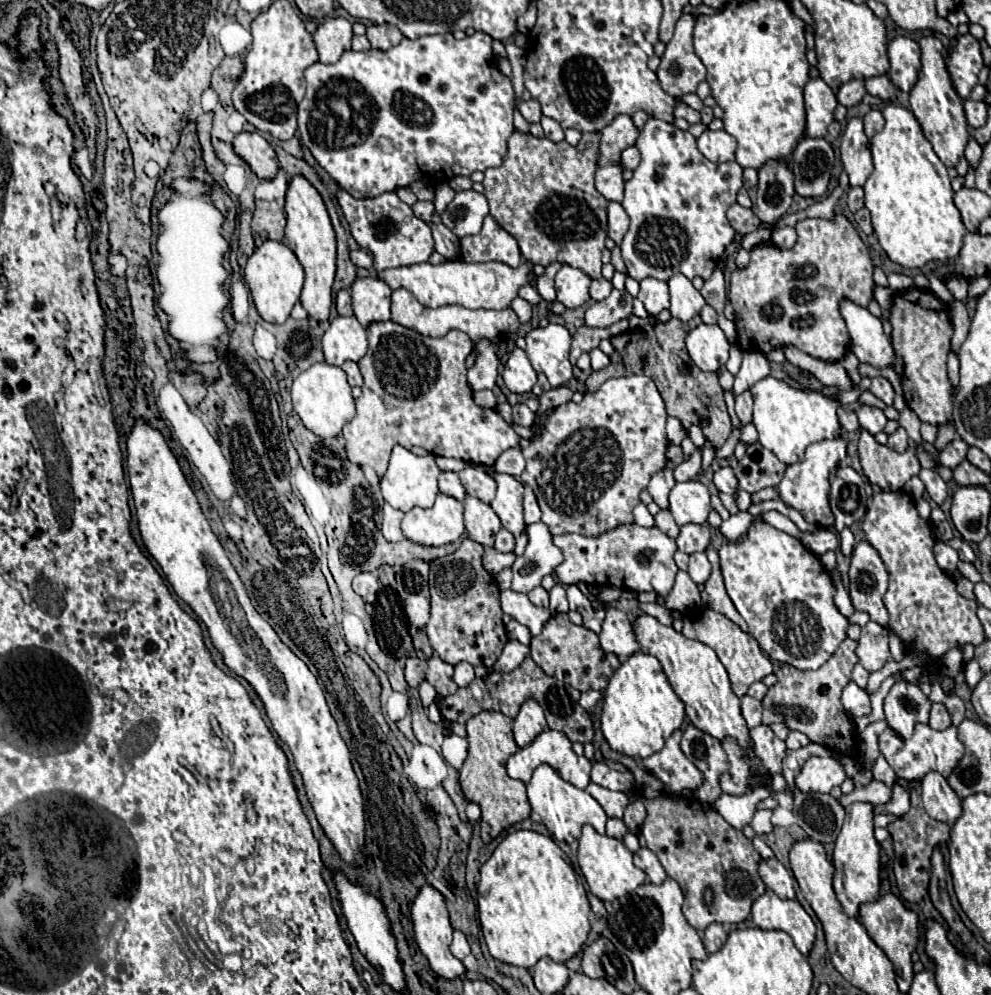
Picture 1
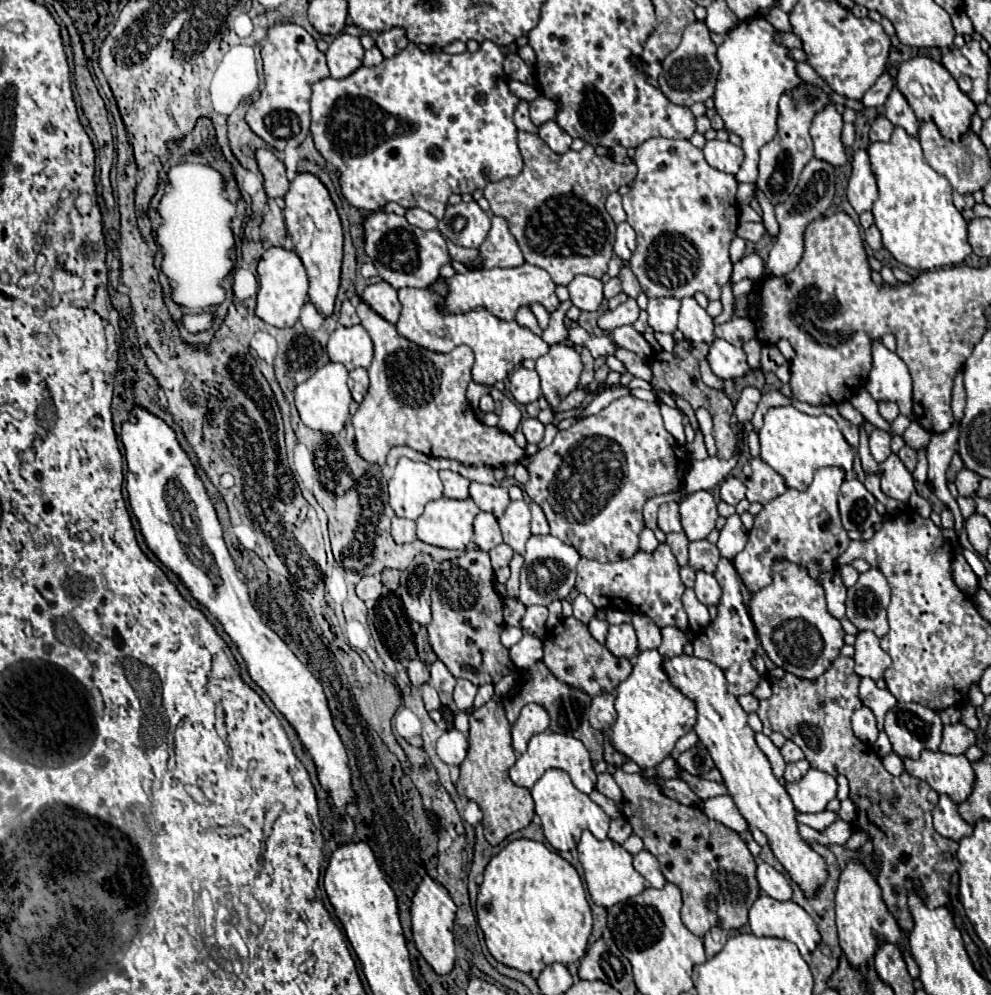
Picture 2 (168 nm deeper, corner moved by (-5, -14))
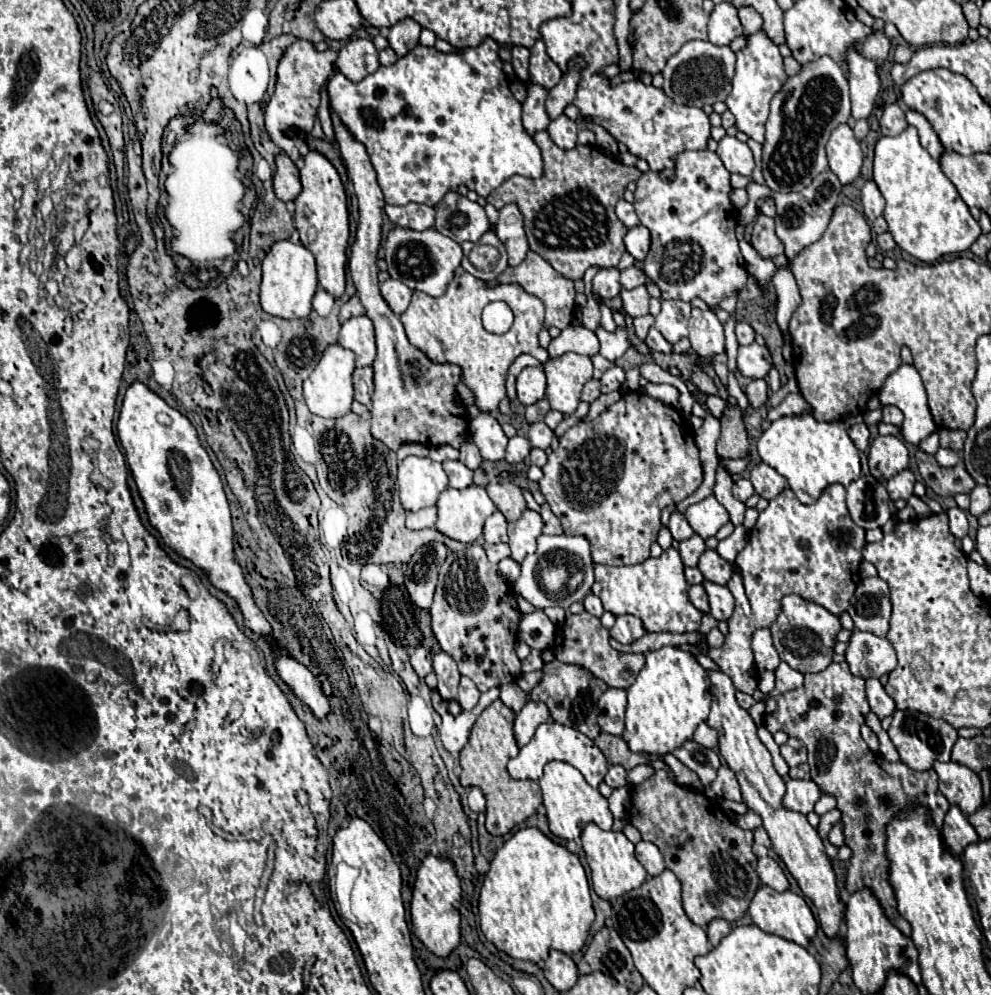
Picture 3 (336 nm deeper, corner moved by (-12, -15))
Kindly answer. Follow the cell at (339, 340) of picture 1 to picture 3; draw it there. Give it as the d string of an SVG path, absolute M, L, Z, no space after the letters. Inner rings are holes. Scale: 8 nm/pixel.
M367 315L351 317L341 325L339 343L345 349L351 349L357 357L357 367L371 365L375 361L375 335L373 335L373 323Z

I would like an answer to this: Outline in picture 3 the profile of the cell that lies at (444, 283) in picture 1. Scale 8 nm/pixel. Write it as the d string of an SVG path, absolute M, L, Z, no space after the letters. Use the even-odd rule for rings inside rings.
M527 251L527 257L523 259L521 265L517 267L507 267L505 273L501 273L497 279L497 283L519 283L525 287L527 293L539 297L545 303L545 323L543 327L557 327L557 329L565 329L571 325L573 317L575 317L575 289L573 289L573 281L559 275L551 263L547 263L547 259L543 259L541 255L535 255L535 251Z

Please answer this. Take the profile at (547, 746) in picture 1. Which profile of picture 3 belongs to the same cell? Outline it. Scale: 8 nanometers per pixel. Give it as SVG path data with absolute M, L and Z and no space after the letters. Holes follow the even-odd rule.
M551 721L551 723L541 723L537 727L533 739L519 749L517 757L513 757L509 761L509 775L513 779L535 779L537 781L537 779L543 777L545 763L555 761L555 759L565 761L565 763L573 765L575 769L579 769L591 787L597 787L603 781L603 777L607 775L607 769L609 769L605 755L587 735L583 735L581 731L575 731L573 727L563 727L561 723Z

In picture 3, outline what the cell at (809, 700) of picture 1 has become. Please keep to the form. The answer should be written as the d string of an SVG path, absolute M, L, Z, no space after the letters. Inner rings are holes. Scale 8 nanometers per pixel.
M831 663L827 669L819 671L819 673L811 673L805 675L805 685L793 691L787 691L783 695L777 695L773 699L767 701L767 711L765 711L765 727L775 733L775 731L785 731L789 737L797 737L807 745L809 751L809 773L811 779L817 783L817 787L825 793L825 795L833 795L837 799L837 809L841 811L841 823L843 823L843 837L845 837L845 845L853 851L849 865L847 865L847 875L845 875L845 889L849 893L861 891L861 889L869 889L881 903L887 919L903 933L903 935L911 935L911 925L899 915L897 911L897 901L895 901L895 893L889 885L887 873L889 873L889 861L885 855L885 825L891 821L891 817L905 805L909 803L921 803L929 809L931 819L937 823L937 827L943 825L943 817L949 809L947 799L943 797L943 793L937 789L937 773L933 769L929 771L911 771L903 761L891 763L885 761L883 757L875 755L869 751L867 743L861 739L859 735L859 727L865 723L865 715L869 713L869 703L865 693L865 679L855 677L847 663ZM885 801L891 801L891 805L887 805Z

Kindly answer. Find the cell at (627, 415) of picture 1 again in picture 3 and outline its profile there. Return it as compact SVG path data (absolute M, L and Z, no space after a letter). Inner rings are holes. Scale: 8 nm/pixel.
M645 391L623 393L621 399L617 403L613 403L613 405L609 405L597 419L593 419L593 421L579 421L575 427L571 427L559 439L557 449L549 455L549 461L543 467L543 473L545 473L545 477L539 481L541 493L543 493L545 501L549 503L551 511L559 517L559 521L563 525L563 531L567 535L581 535L581 537L585 537L591 543L593 561L595 563L603 563L603 565L635 565L635 563L643 563L645 559L649 559L649 547L651 547L651 543L655 543L657 533L661 529L661 511L665 507L669 507L669 505L679 503L687 495L691 495L701 485L701 481L703 481L703 467L701 467L701 461L699 461L699 449L695 445L695 439L693 439L693 433L691 433L687 421L683 419L683 415L679 415L679 411L675 407L669 407L669 405L649 397Z

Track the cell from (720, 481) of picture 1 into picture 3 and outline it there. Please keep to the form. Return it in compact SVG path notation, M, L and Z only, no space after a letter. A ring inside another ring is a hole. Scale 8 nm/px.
M737 479L737 481L733 483L733 497L735 497L735 499L745 501L745 499L749 499L753 493L755 493L755 489L753 489L753 485L751 485L749 479Z

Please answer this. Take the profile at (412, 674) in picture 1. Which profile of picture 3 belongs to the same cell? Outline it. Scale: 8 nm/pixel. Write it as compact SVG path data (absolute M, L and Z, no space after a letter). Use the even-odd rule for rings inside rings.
M419 645L419 647L415 647L415 649L411 651L411 665L413 665L413 669L417 671L417 675L419 675L421 679L423 679L429 671L433 671L431 659L433 659L433 653L431 653L429 649L425 649L423 645Z

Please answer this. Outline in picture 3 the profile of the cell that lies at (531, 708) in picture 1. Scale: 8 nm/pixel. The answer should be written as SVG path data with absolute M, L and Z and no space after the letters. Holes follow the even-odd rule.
M527 701L525 707L515 717L515 739L519 747L527 745L537 729L537 725L551 721L551 713L543 701Z

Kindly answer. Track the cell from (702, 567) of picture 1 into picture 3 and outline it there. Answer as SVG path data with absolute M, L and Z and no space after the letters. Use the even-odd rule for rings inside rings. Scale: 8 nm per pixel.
M705 581L703 587L709 595L709 613L717 621L727 621L731 617L733 605L735 605L731 591L725 585L717 585L717 583L711 583L711 581Z

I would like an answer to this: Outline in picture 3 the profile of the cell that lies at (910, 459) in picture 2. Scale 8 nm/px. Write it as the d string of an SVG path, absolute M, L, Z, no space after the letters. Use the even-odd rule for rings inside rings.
M917 451L917 465L919 473L927 487L931 487L941 497L953 497L957 493L971 493L975 487L973 477L965 471L963 463L957 463L955 467L939 467L933 455Z

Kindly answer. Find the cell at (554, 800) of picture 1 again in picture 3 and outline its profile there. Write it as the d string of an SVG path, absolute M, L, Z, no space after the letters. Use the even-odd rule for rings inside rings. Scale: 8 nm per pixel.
M565 761L547 763L545 775L539 779L539 785L543 793L543 805L547 809L547 821L553 835L561 839L579 841L579 835L587 823L597 823L605 831L611 829L613 815L609 811L607 799L595 787L591 787L573 765Z

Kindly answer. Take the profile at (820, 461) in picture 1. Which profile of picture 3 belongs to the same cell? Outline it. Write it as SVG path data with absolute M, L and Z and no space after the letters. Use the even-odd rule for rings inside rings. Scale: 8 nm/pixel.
M829 485L813 505L799 503L791 489L783 489L769 501L769 507L759 513L745 549L735 559L743 575L755 625L771 627L779 615L781 599L791 593L819 603L837 617L845 613L861 581L859 565L865 545L865 531L849 517L843 485Z

